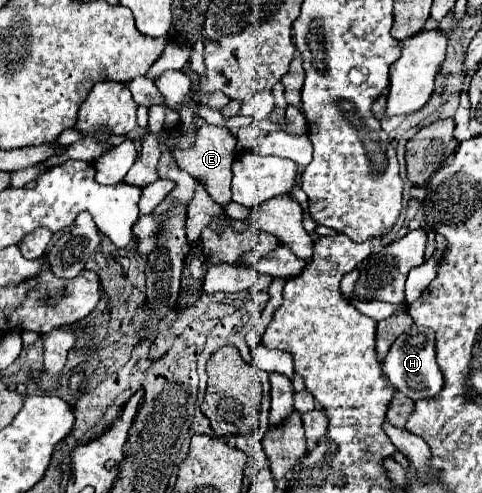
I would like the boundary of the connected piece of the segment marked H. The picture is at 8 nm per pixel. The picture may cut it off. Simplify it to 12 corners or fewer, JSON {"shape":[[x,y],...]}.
{"shape":[[434,333],[400,335],[388,381],[410,399],[434,397],[444,381]]}

